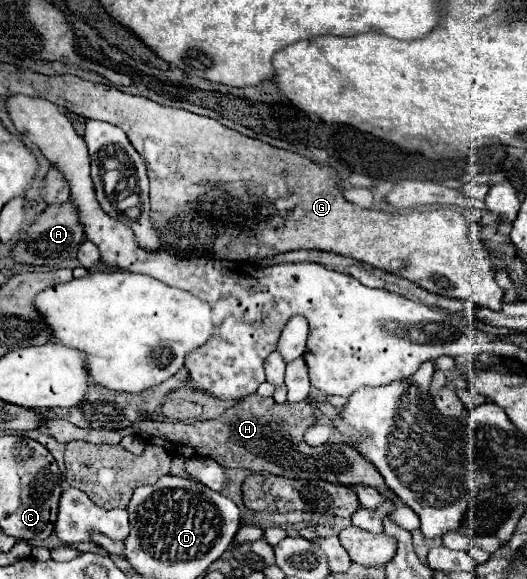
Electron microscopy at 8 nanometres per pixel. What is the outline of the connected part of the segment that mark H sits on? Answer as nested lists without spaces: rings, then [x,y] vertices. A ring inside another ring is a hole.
[[[250,395],[246,399],[240,399],[236,405],[226,409],[220,417],[208,419],[208,421],[196,421],[196,423],[158,423],[158,421],[142,421],[134,423],[132,427],[126,427],[122,431],[88,431],[74,427],[72,423],[66,423],[58,417],[48,417],[48,421],[42,425],[54,439],[60,443],[70,443],[76,439],[92,441],[92,443],[120,443],[126,435],[138,435],[146,443],[162,445],[172,455],[182,457],[210,457],[218,461],[222,467],[230,469],[250,469],[250,471],[266,471],[272,475],[292,477],[292,479],[324,479],[336,485],[370,485],[378,489],[386,499],[392,499],[394,493],[386,487],[382,475],[378,469],[364,461],[364,457],[350,447],[350,445],[336,445],[336,443],[324,443],[320,447],[310,447],[304,441],[304,433],[316,423],[314,415],[316,407],[310,399],[302,399],[298,403],[284,403],[278,405],[272,397],[260,397]]]

